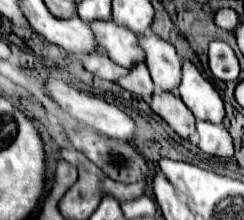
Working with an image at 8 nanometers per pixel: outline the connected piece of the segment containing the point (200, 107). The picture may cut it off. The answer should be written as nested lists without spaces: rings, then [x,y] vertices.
[[[188,58],[182,60],[182,82],[178,86],[178,96],[196,118],[214,124],[224,120],[224,104],[220,94]]]

